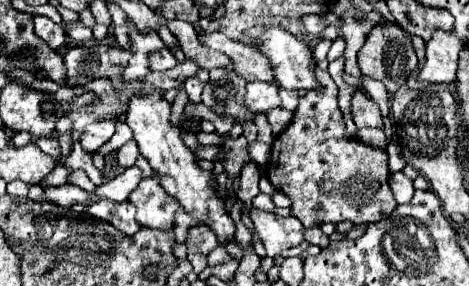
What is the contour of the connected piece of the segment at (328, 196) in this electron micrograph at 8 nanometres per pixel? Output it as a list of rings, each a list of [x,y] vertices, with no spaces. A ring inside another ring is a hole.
[[[316,68],[318,80],[324,80],[324,92],[310,90],[300,98],[288,128],[276,136],[268,166],[268,180],[292,200],[292,214],[304,228],[322,222],[352,220],[354,226],[378,222],[390,216],[396,200],[388,186],[388,154],[372,148],[358,138],[346,138],[342,112],[336,102],[338,88],[326,70]]]

